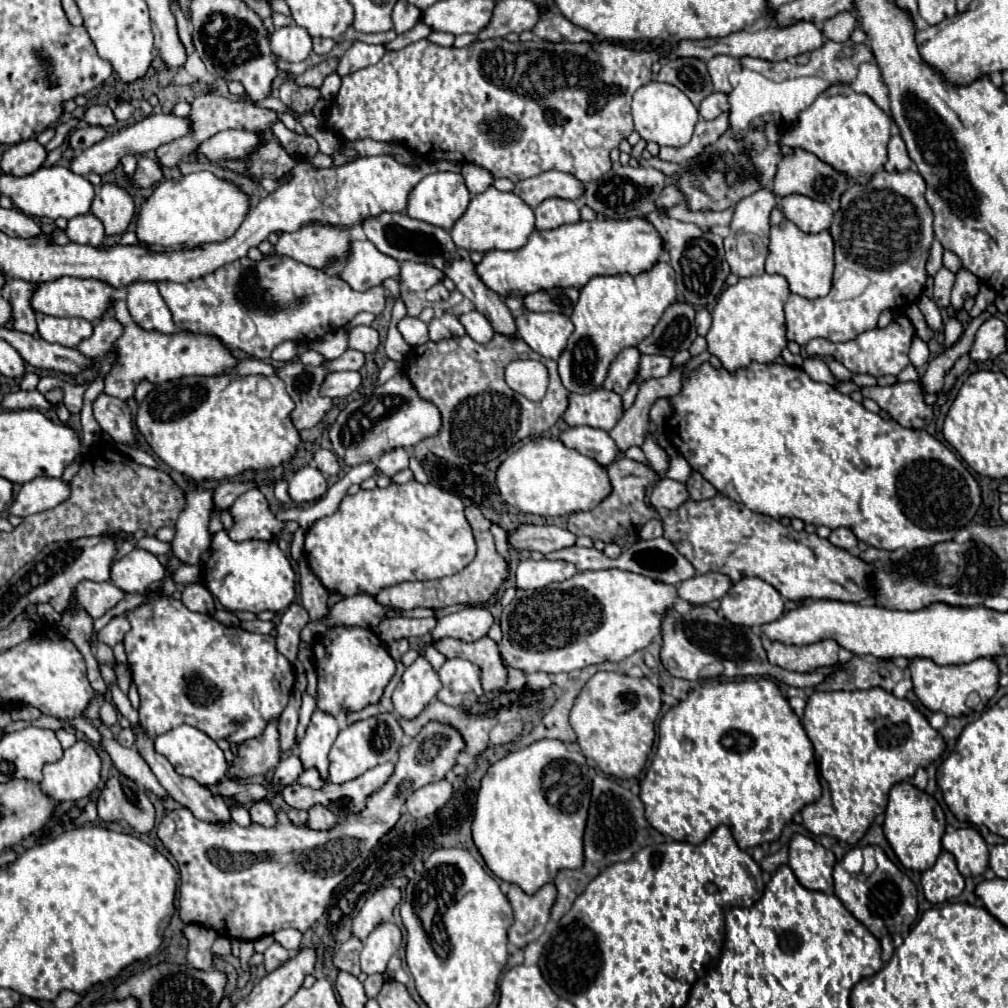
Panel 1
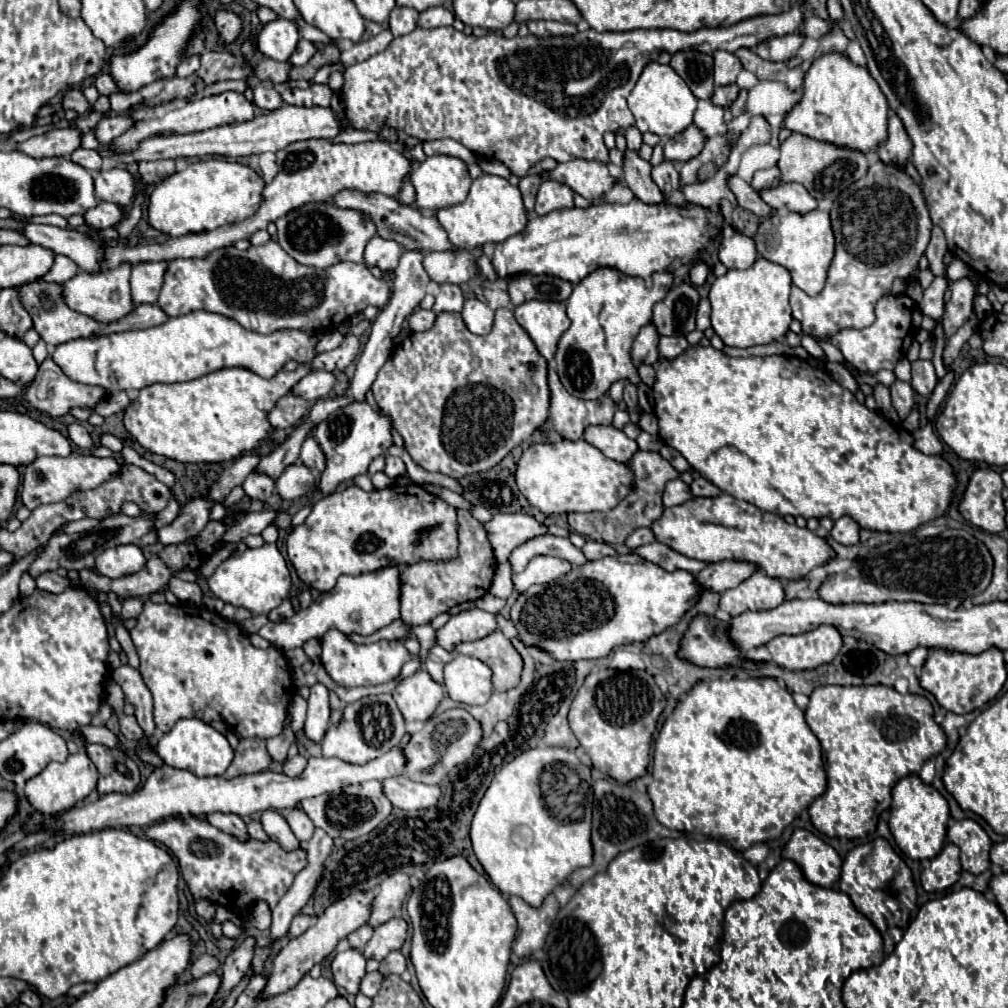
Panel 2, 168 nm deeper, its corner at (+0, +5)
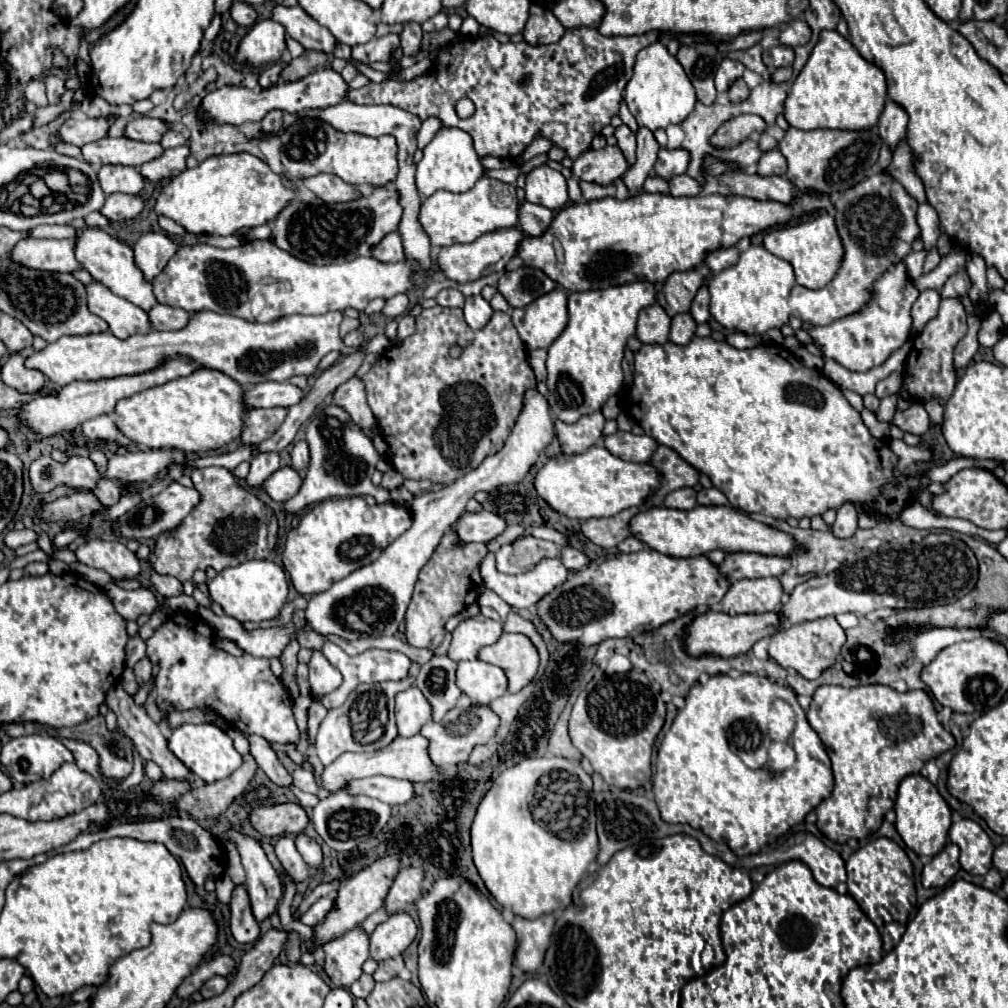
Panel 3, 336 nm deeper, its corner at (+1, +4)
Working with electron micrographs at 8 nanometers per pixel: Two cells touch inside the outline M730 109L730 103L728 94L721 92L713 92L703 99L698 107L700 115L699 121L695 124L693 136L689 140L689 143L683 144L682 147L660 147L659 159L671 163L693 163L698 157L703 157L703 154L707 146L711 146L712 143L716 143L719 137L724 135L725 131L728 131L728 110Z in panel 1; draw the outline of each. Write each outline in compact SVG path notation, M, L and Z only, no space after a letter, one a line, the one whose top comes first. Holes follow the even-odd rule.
M713 92L703 99L698 107L700 118L705 120L716 119L719 115L728 112L730 103L728 94L721 92Z
M728 112L712 120L700 118L695 124L689 143L683 144L682 147L660 147L658 157L662 161L676 164L693 163L696 158L703 157L707 146L716 143L725 131L728 131Z

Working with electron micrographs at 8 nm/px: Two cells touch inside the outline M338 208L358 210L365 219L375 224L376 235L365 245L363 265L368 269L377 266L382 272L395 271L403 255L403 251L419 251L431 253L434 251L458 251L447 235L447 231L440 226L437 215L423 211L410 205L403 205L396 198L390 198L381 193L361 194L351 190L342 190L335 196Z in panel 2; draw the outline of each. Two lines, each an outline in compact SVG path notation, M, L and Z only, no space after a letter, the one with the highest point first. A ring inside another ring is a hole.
M351 190L339 192L334 203L338 208L358 210L365 219L370 219L375 224L376 236L396 242L403 251L458 251L457 246L449 241L447 231L440 226L437 215L416 208L413 204L403 205L396 198L381 193L361 194Z
M375 235L365 245L362 263L368 269L377 266L382 272L391 272L397 268L401 255L403 250L399 244Z

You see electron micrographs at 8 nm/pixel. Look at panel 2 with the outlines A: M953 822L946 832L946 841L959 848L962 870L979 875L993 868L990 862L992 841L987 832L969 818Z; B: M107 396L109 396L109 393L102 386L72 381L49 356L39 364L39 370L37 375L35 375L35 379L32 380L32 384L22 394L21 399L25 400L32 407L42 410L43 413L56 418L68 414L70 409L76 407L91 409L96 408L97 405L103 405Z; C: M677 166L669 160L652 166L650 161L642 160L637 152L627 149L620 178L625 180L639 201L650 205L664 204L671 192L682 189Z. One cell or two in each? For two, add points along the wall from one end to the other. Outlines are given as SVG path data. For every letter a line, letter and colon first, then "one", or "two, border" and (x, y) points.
A: one
B: one
C: two, border (652, 166), (650, 178), (665, 197)

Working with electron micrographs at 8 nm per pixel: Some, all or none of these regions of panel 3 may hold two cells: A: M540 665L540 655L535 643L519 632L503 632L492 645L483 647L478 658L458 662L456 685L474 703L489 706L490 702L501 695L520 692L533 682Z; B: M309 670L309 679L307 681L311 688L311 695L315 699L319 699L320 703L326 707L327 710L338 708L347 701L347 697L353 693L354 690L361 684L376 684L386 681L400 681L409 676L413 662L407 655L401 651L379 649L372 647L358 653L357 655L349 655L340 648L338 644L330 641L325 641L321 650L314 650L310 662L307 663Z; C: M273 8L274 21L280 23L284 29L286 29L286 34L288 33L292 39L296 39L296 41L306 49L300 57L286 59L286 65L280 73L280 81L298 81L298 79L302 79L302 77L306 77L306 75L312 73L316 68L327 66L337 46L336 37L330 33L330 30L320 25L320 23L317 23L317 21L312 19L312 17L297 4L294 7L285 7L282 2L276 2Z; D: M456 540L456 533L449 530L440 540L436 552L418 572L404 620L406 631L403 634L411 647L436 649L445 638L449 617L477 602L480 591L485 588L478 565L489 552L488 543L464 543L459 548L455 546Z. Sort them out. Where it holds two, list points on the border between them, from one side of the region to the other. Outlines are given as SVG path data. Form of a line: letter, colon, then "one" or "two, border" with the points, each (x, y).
A: two, border (478, 658), (501, 668), (507, 681), (508, 691)
B: two, border (321, 650), (323, 656), (342, 675), (342, 682), (318, 698)
C: two, border (306, 50), (322, 50), (330, 56)
D: one

